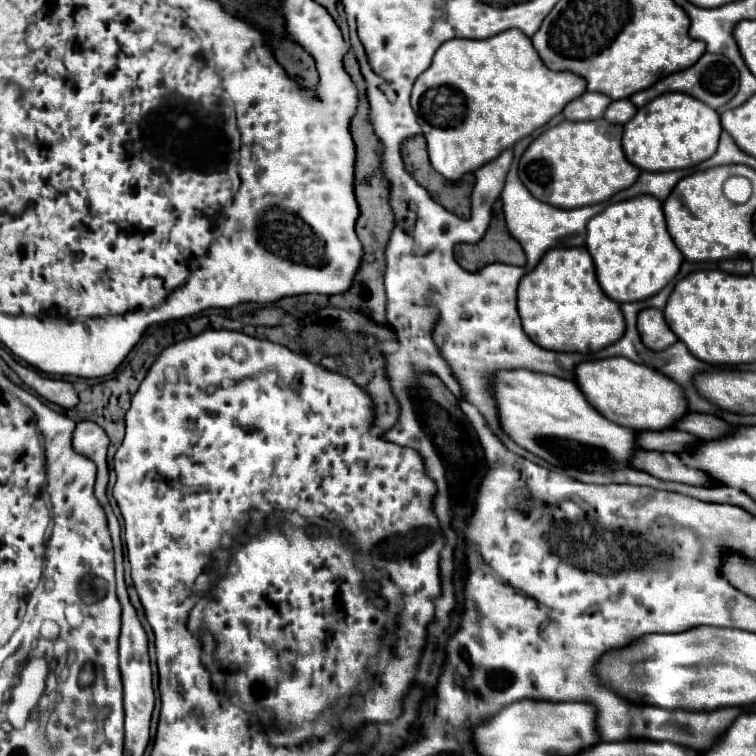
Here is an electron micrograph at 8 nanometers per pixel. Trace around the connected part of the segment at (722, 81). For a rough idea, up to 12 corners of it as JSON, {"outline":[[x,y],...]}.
{"outline":[[705,53],[693,67],[655,83],[659,95],[679,91],[711,109],[739,89],[727,57]]}

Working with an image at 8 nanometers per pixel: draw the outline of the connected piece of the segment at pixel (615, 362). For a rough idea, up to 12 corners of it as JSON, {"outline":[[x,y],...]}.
{"outline":[[625,357],[585,361],[577,385],[607,419],[673,429],[673,379]]}

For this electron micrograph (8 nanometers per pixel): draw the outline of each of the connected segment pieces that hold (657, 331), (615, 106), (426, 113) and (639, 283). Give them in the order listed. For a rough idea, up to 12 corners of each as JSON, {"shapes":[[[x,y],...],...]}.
{"shapes":[[[643,309],[639,335],[651,351],[663,351],[677,341],[663,311]],[[629,99],[613,101],[605,111],[609,123],[625,125],[637,107]],[[507,29],[451,39],[411,107],[449,181],[547,125],[585,83]],[[661,201],[609,205],[587,225],[601,289],[645,301],[679,273]]]}

